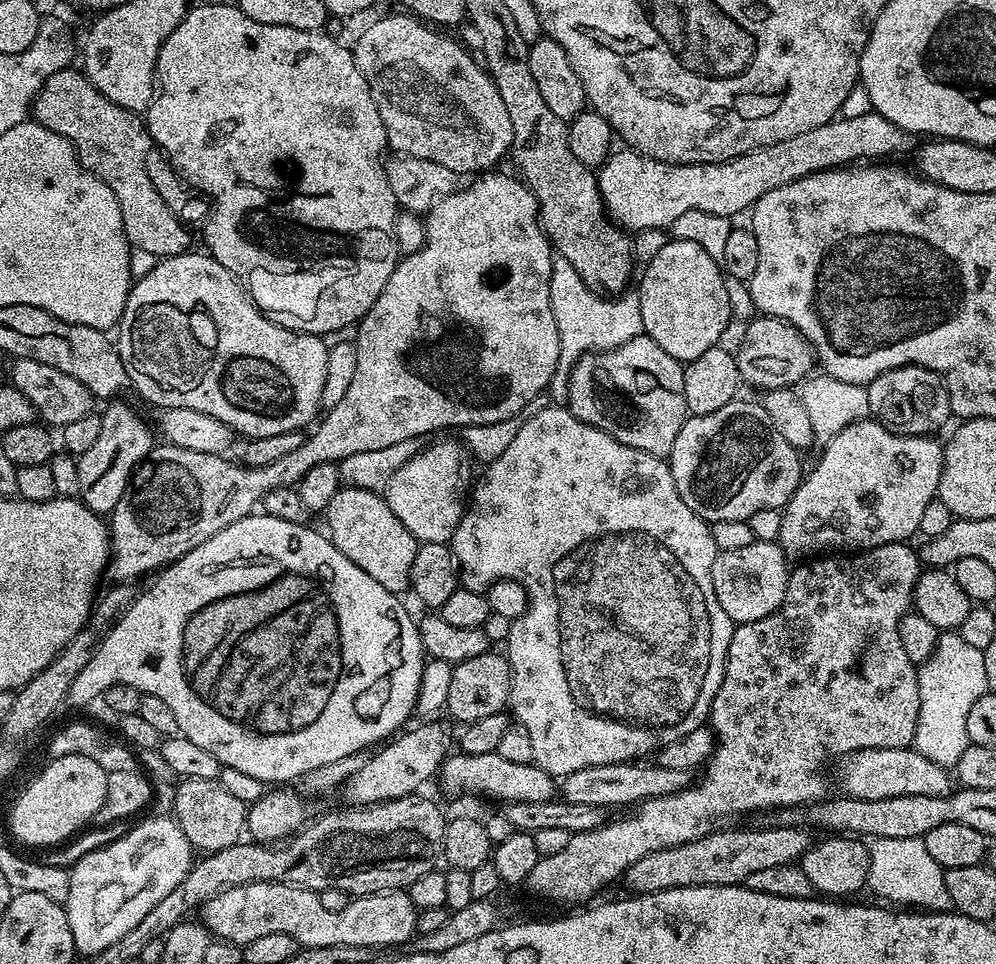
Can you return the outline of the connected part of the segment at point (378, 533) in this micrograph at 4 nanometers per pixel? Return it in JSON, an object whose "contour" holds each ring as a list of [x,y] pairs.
{"contour":[[[341,486],[330,498],[330,506],[326,510],[330,539],[354,566],[366,570],[374,582],[386,586],[386,590],[397,594],[409,591],[412,579],[410,570],[414,566],[414,556],[418,542],[402,522],[398,522],[394,510],[390,510],[388,501],[379,492],[371,492],[365,488]]]}

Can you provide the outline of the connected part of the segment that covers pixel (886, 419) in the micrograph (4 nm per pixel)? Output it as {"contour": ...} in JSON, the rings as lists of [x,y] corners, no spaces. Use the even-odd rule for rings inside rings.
{"contour":[[[907,364],[878,374],[867,384],[870,413],[894,436],[932,436],[952,416],[948,388],[936,373],[917,364]]]}

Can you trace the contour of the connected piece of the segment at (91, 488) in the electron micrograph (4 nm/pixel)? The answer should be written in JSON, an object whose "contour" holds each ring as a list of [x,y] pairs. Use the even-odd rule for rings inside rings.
{"contour":[[[120,402],[109,403],[105,407],[109,408],[99,413],[102,431],[98,433],[98,439],[90,445],[90,450],[86,450],[86,454],[79,456],[76,462],[79,499],[83,500],[91,512],[101,514],[111,514],[118,506],[137,466],[147,458],[154,447],[152,432],[148,429],[147,422],[130,405],[116,403]]]}

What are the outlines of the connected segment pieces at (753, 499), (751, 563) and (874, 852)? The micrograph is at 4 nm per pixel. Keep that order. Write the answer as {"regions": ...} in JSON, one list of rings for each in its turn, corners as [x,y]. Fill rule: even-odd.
{"regions":[[[[737,398],[714,414],[689,415],[674,438],[674,450],[667,462],[682,502],[694,514],[709,522],[748,521],[758,510],[780,510],[788,503],[802,479],[800,456],[774,430],[774,422],[761,404],[755,399]]],[[[756,539],[750,546],[741,546],[739,550],[717,552],[712,577],[718,606],[722,606],[737,625],[758,622],[758,618],[766,618],[766,614],[778,610],[786,594],[789,571],[789,557],[780,549],[779,543],[770,540]]],[[[882,838],[873,839],[868,844],[868,857],[870,866],[868,867],[867,887],[872,888],[876,896],[881,896],[881,901],[892,906],[907,906],[912,910],[923,910],[925,912],[946,912],[952,908],[950,894],[946,891],[945,869],[930,858],[930,853],[926,851],[926,846],[921,838]]]]}

